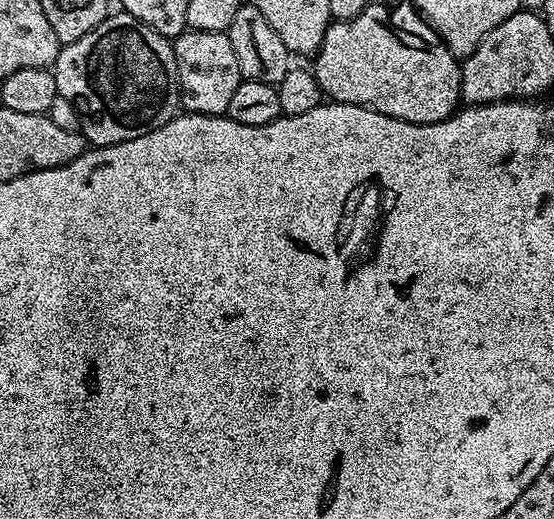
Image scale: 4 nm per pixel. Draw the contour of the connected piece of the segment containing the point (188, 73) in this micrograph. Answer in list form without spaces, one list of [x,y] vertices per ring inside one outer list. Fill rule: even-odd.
[[[186,29],[184,34],[172,39],[172,44],[177,61],[180,105],[190,114],[224,115],[231,104],[231,95],[243,81],[239,72],[239,60],[235,60],[235,48],[231,48],[228,33]]]

